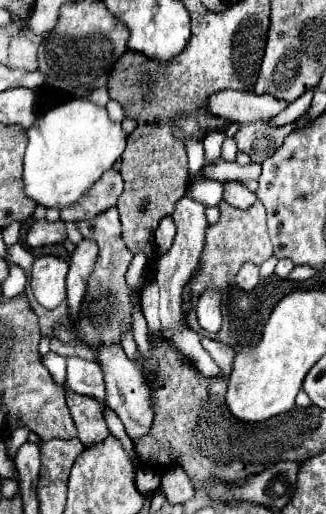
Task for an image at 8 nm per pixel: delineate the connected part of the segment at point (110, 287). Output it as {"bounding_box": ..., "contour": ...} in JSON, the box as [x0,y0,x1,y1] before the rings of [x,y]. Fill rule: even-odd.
{"bounding_box":[75,208,133,346],"contour":[[[117,208],[105,210],[101,216],[95,216],[93,220],[79,220],[75,222],[77,230],[83,234],[83,238],[93,240],[99,246],[99,258],[95,264],[95,272],[89,278],[85,306],[81,310],[81,322],[79,322],[79,338],[83,338],[89,346],[101,346],[119,342],[121,334],[127,326],[131,326],[131,290],[125,284],[125,270],[133,258],[133,254],[125,248],[121,240],[121,222]]]}

